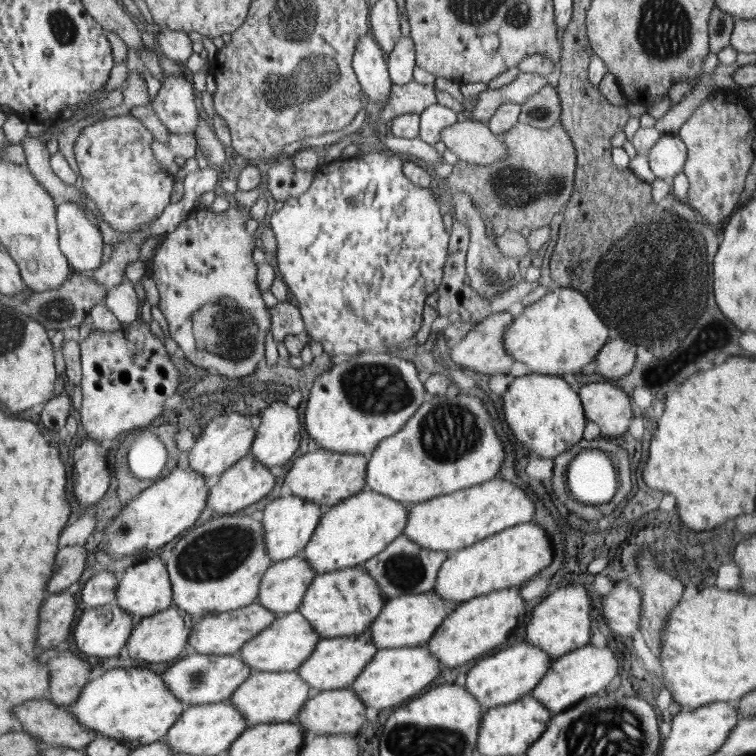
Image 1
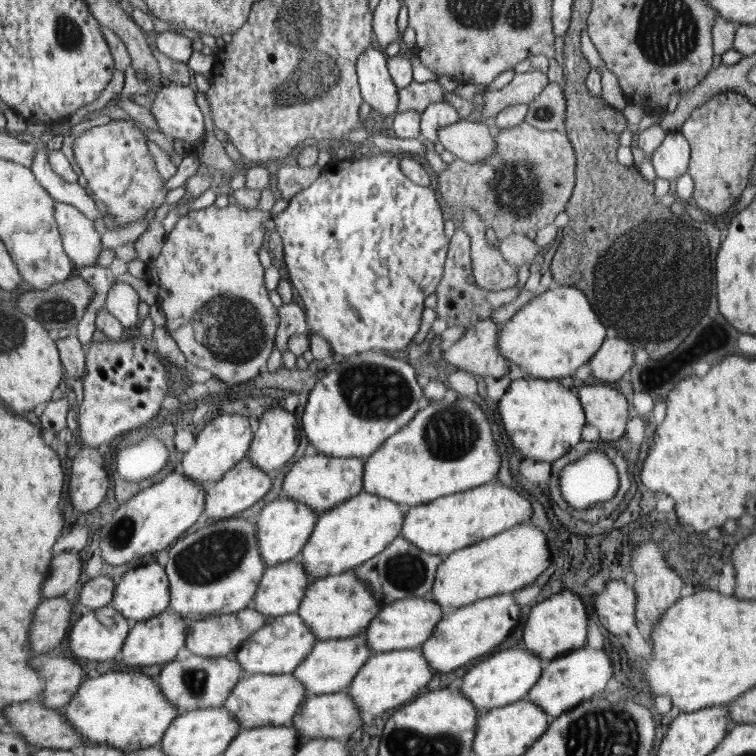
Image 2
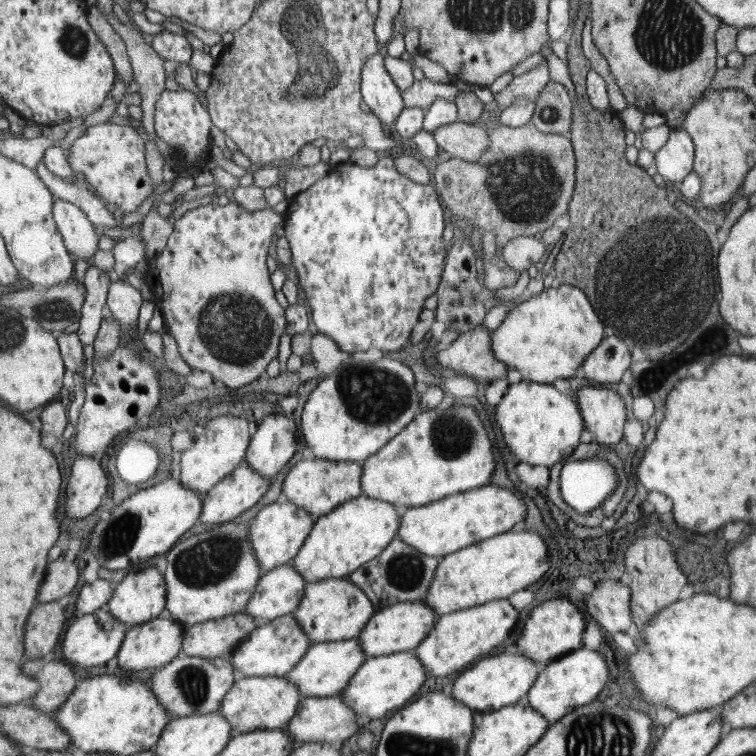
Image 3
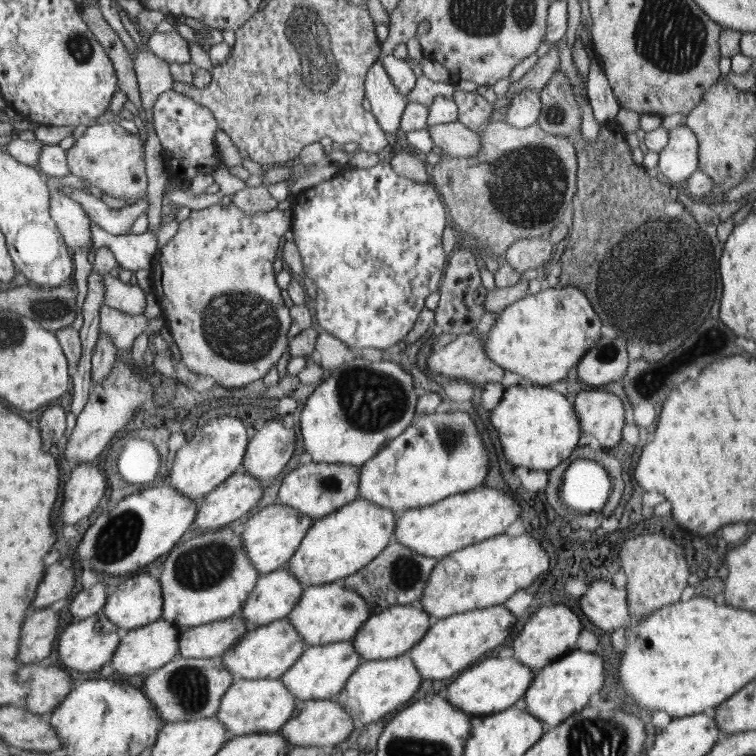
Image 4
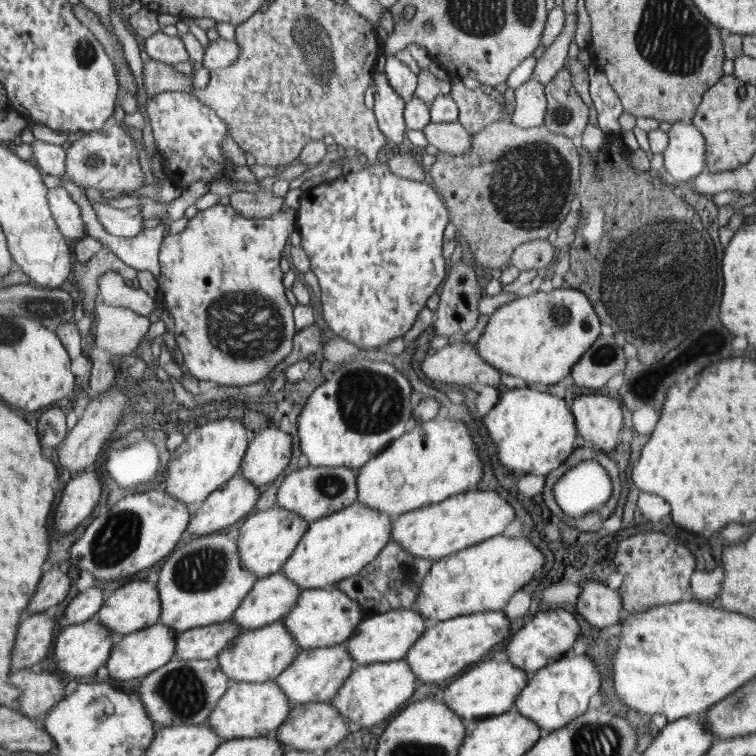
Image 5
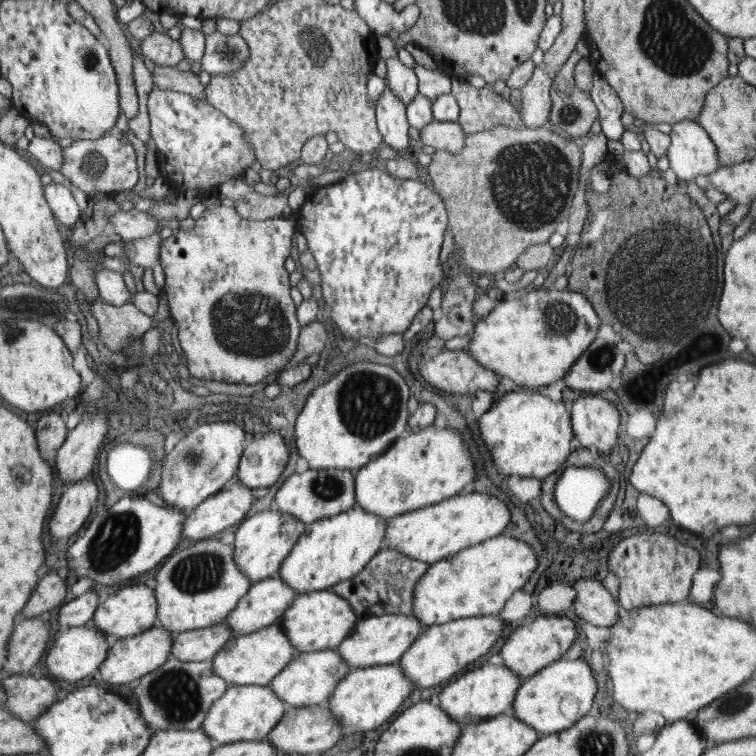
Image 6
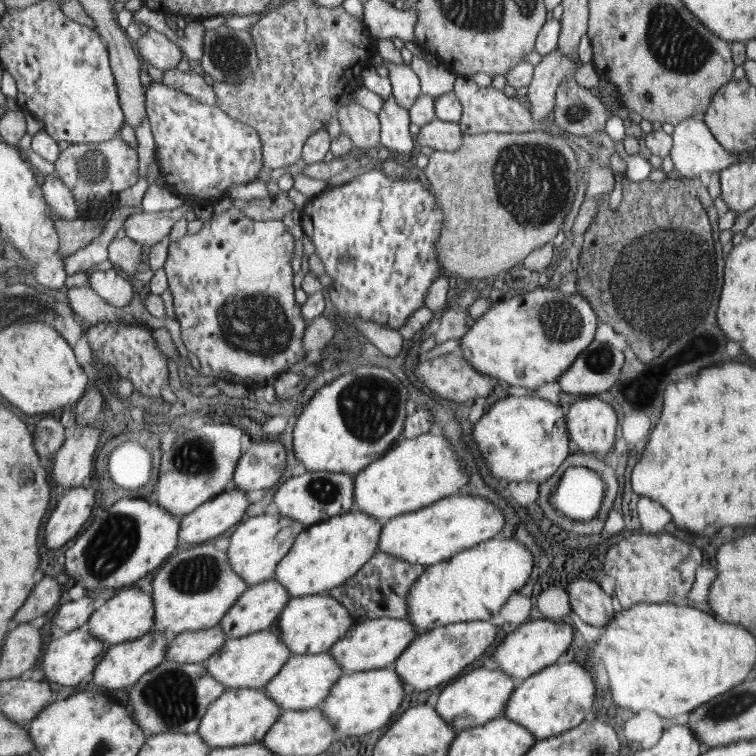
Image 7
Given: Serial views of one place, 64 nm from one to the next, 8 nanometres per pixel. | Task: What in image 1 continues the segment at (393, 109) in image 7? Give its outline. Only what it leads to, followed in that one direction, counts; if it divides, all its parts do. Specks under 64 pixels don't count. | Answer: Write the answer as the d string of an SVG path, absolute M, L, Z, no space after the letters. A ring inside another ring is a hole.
M366 34L360 37L353 54L352 69L355 70L368 100L380 102L384 107L390 99L392 82L382 50L383 47L373 35Z

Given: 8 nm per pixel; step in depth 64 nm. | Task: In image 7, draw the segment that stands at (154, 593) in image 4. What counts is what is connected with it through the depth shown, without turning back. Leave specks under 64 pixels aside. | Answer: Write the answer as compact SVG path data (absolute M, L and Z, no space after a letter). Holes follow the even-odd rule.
M120 588L109 593L107 601L92 612L87 624L88 631L100 641L118 645L124 641L134 641L150 631L155 624L155 601L148 592L135 588Z

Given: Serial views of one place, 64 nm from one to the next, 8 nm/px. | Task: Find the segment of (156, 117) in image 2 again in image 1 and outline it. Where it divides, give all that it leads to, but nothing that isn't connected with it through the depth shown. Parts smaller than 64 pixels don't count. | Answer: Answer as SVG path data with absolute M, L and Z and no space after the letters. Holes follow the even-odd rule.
M165 78L162 88L150 104L172 135L193 133L199 128L198 110L194 104L194 85L185 78Z

